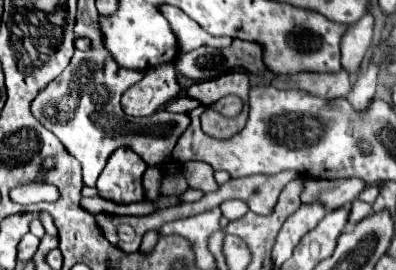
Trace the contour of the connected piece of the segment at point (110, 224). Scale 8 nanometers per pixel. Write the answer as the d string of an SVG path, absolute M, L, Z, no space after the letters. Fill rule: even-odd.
M162 209L154 211L146 217L130 217L130 215L108 215L98 213L94 215L102 235L124 253L134 253L140 249L142 235L150 229L162 227Z

